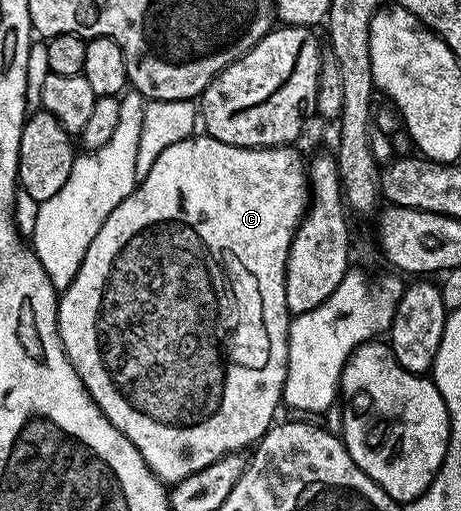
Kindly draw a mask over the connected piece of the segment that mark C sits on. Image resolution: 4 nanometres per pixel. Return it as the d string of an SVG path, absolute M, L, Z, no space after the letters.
M195 134L189 136L187 140L176 142L176 146L168 146L168 150L164 150L164 154L160 154L160 158L156 158L156 162L152 162L152 170L148 170L148 174L144 179L138 181L136 187L128 194L128 198L124 198L124 202L120 202L120 206L116 206L116 210L112 210L112 214L108 214L104 226L100 226L100 234L96 234L96 238L92 238L92 246L88 246L88 254L84 254L84 262L80 266L76 278L61 293L58 302L58 333L62 339L66 356L72 362L72 366L82 380L83 386L88 390L88 394L96 402L99 410L102 411L102 415L108 418L108 422L112 422L112 426L116 426L116 430L120 430L125 434L128 442L132 442L132 446L136 446L140 450L146 465L153 470L159 480L167 485L173 486L179 480L196 474L196 470L204 470L204 466L216 462L222 456L238 454L246 450L242 448L248 447L247 449L249 449L251 445L261 440L267 428L275 423L274 411L280 408L282 387L286 381L290 321L292 319L292 314L286 305L286 259L290 253L290 243L294 237L294 229L298 227L302 217L306 215L311 198L308 164L305 159L302 161L302 156L296 149L297 147L294 146L237 148L228 142L220 142L216 138L205 134Z

